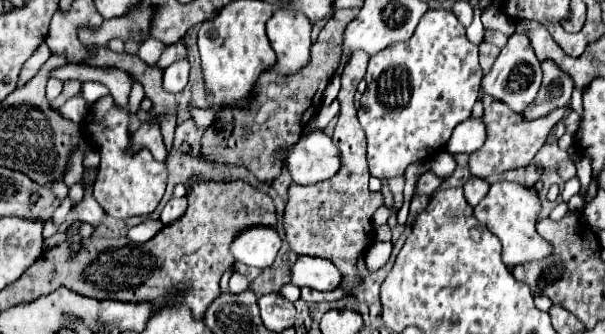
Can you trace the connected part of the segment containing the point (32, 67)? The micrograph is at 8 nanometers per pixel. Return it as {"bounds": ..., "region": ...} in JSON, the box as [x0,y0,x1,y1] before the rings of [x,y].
{"bounds":[18,43,50,85],"region":[[[42,43],[36,51],[34,51],[34,55],[26,61],[26,65],[24,65],[24,71],[20,73],[20,77],[18,77],[18,85],[24,85],[30,77],[34,77],[38,71],[40,71],[40,67],[46,63],[46,59],[50,57],[50,49],[48,49],[48,45],[46,43]]]}

